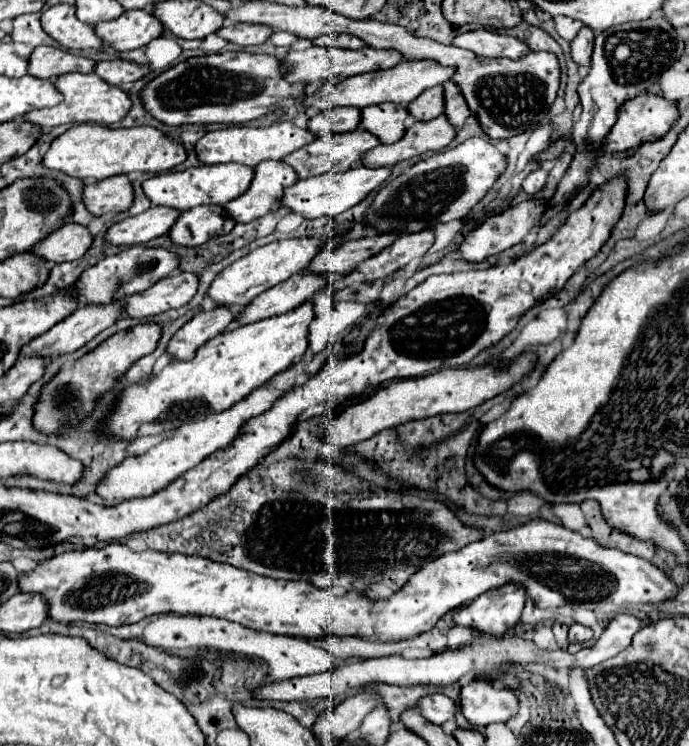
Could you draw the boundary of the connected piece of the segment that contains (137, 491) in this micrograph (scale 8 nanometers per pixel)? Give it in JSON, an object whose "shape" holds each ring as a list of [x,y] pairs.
{"shape":[[[325,349],[319,355],[315,355],[311,363],[295,365],[295,367],[283,371],[267,387],[259,387],[257,391],[253,391],[253,395],[249,395],[243,403],[235,403],[229,411],[223,411],[223,413],[217,413],[217,415],[209,415],[209,419],[203,419],[201,423],[181,425],[175,431],[173,437],[169,437],[169,439],[161,441],[159,445],[151,447],[151,451],[147,451],[143,455],[137,455],[137,457],[127,457],[121,465],[111,469],[107,473],[107,477],[97,485],[97,495],[103,497],[107,505],[111,505],[113,501],[127,501],[127,499],[149,497],[149,495],[157,493],[159,489],[167,487],[173,479],[177,479],[185,471],[189,471],[195,465],[199,465],[207,455],[219,451],[221,447],[225,447],[225,443],[231,443],[237,437],[241,425],[247,419],[267,411],[281,395],[285,395],[289,389],[293,389],[297,385],[297,377],[299,375],[315,375],[317,371],[321,371],[329,357],[331,357],[331,351]]]}

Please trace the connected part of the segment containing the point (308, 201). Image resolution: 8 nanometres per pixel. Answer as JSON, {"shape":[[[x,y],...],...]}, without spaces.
{"shape":[[[365,165],[351,167],[349,171],[343,171],[343,173],[321,173],[321,175],[309,177],[309,179],[301,179],[295,185],[287,187],[281,203],[289,211],[299,213],[305,219],[335,217],[335,215],[351,209],[359,201],[363,201],[373,189],[377,189],[389,177],[389,173],[391,173],[391,169],[387,169],[387,167],[371,169],[371,167],[365,167]]]}

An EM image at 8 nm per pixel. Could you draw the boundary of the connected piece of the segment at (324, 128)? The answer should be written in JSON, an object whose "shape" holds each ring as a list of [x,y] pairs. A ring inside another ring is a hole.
{"shape":[[[335,107],[329,111],[321,111],[313,119],[309,119],[307,129],[315,135],[341,133],[341,131],[357,129],[359,121],[361,121],[361,113],[357,107]]]}

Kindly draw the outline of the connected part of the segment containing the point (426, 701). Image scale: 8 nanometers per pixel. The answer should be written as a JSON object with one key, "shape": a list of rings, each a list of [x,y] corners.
{"shape":[[[435,693],[435,695],[427,695],[427,697],[419,699],[419,709],[421,709],[421,715],[423,715],[425,719],[429,719],[431,723],[443,725],[445,721],[455,719],[457,705],[455,705],[455,701],[449,699],[447,695]]]}

